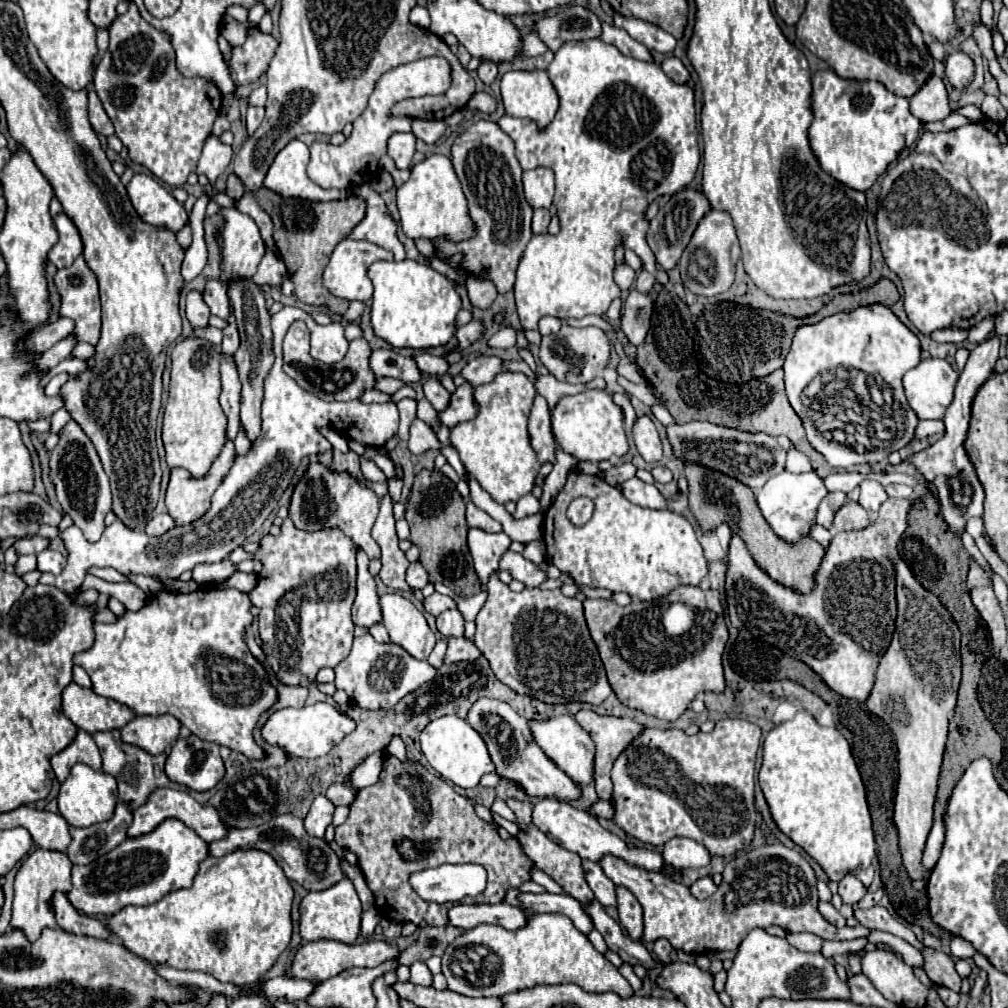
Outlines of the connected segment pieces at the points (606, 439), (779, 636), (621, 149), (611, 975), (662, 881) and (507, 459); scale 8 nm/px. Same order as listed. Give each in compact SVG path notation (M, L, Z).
M585 390L575 396L565 396L553 410L551 428L557 446L577 460L601 462L611 456L625 456L629 450L623 430L623 410L613 402L607 390Z
M919 496L913 500L887 498L881 504L879 516L875 518L873 524L855 532L837 532L815 576L817 578L815 592L807 596L799 592L791 592L781 584L775 584L775 580L771 580L767 572L763 572L755 564L755 560L751 560L751 554L747 552L743 540L739 536L733 536L729 554L727 554L729 568L727 568L727 582L725 582L731 624L737 628L749 630L755 638L761 638L767 644L783 650L785 654L805 662L811 670L815 670L823 678L823 682L833 692L851 700L865 702L875 684L875 670L879 666L879 660L887 652L895 632L897 600L895 600L895 568L891 560L897 558L899 554L897 542L901 540L907 528L907 514L915 500L919 500Z
M581 40L563 44L563 48L555 52L547 74L559 96L559 110L545 132L539 132L535 122L527 118L503 115L497 122L513 139L515 156L521 168L547 166L555 172L557 180L555 206L559 234L533 236L517 268L515 302L521 326L529 330L535 330L539 318L546 315L560 319L583 318L587 314L603 316L611 300L619 298L619 286L613 282L613 252L619 244L641 256L643 269L652 273L656 282L662 286L667 284L667 272L657 270L656 258L645 240L649 228L645 210L657 196L671 194L667 190L685 188L693 180L701 158L697 146L693 90L667 78L659 64L623 56L615 46L605 44L603 40Z
M533 914L521 930L481 924L465 932L447 946L443 954L443 974L449 982L449 990L469 998L505 996L537 984L567 982L581 986L585 992L615 992L621 998L633 996L633 988L621 972L593 948L589 938L579 932L567 916L559 914Z
M781 842L763 844L727 862L723 870L723 882L717 892L707 900L697 900L685 884L675 884L655 872L643 872L631 868L615 856L601 860L603 872L617 884L627 888L645 910L645 934L647 942L667 938L675 950L691 954L709 954L735 950L741 940L753 928L781 926L785 932L811 932L823 940L855 940L869 936L869 928L837 928L829 924L817 910L817 878L811 864L797 852Z
M503 372L503 376L495 376L493 382L475 388L479 416L475 420L457 424L451 430L449 442L457 450L463 466L499 504L507 504L511 500L517 502L521 496L529 494L539 474L541 462L531 448L531 438L527 430L529 412L535 396L537 390L525 374Z

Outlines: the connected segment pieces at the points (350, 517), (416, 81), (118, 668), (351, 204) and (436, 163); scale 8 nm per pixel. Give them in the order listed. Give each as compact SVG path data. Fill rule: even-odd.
M313 462L301 482L295 486L295 492L291 496L289 516L295 522L297 528L303 528L307 532L323 530L323 528L341 528L363 552L373 560L381 558L379 544L371 538L371 528L375 524L375 518L379 514L379 498L373 490L363 486L357 478L353 478L347 472L333 472L327 470L321 462Z
M423 58L385 72L375 84L367 110L357 118L353 134L341 146L333 146L329 142L311 144L311 162L307 168L309 178L321 188L349 188L351 182L365 182L365 178L371 178L373 172L379 172L377 162L387 152L387 140L395 132L411 132L411 118L391 116L393 104L405 98L443 94L447 84L451 84L451 68L443 58Z
M235 588L195 590L189 594L161 592L139 610L125 612L115 624L95 624L95 646L75 656L75 664L83 666L99 696L129 706L137 716L173 714L201 740L227 746L251 760L263 760L265 750L253 740L253 728L261 714L269 710L279 694L271 686L265 666L251 656L245 644L245 630L253 624L251 602L247 594Z
M261 188L255 194L257 202L271 214L275 222L275 244L287 266L289 278L295 284L295 296L303 304L311 306L327 306L335 314L343 314L349 308L347 300L339 300L323 288L323 268L327 266L333 248L349 236L349 232L363 220L365 216L365 200L359 196L349 196L347 200L337 202L307 202L307 200L287 200L267 188Z
M433 154L411 168L409 182L397 188L397 208L401 214L401 228L413 240L445 238L449 242L461 242L477 234L475 222L469 216L467 198L463 194L451 158L441 154Z

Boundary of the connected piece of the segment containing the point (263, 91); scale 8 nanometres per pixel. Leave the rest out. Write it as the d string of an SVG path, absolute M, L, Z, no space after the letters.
M259 86L249 94L251 106L265 106L265 102L267 102L267 88L265 86Z

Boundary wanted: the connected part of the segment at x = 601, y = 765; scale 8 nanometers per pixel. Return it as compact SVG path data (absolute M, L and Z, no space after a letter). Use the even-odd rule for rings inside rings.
M579 710L575 714L577 724L591 736L595 744L595 790L597 796L603 800L611 798L611 764L615 762L615 756L631 744L635 736L643 730L641 724L629 718L615 718L615 716L599 716L593 710Z

